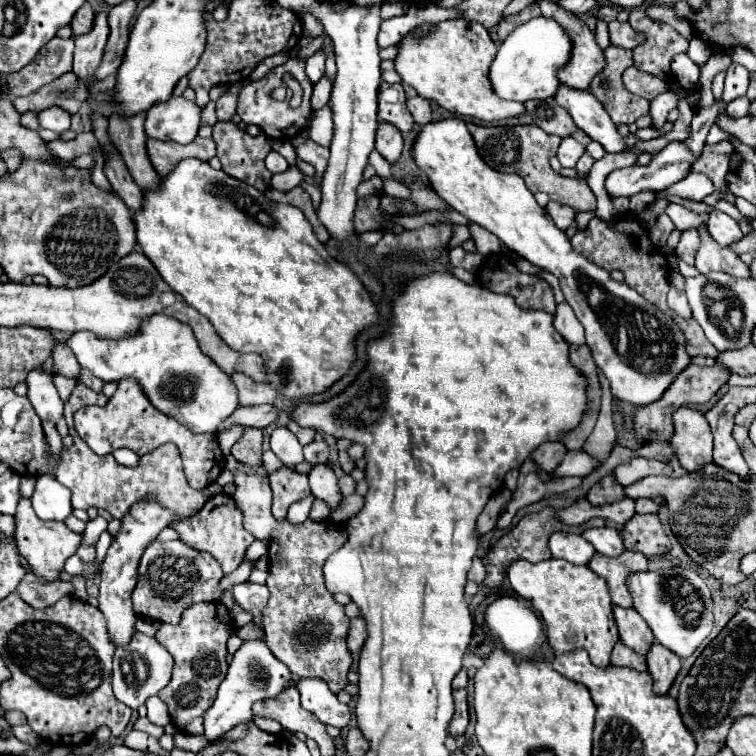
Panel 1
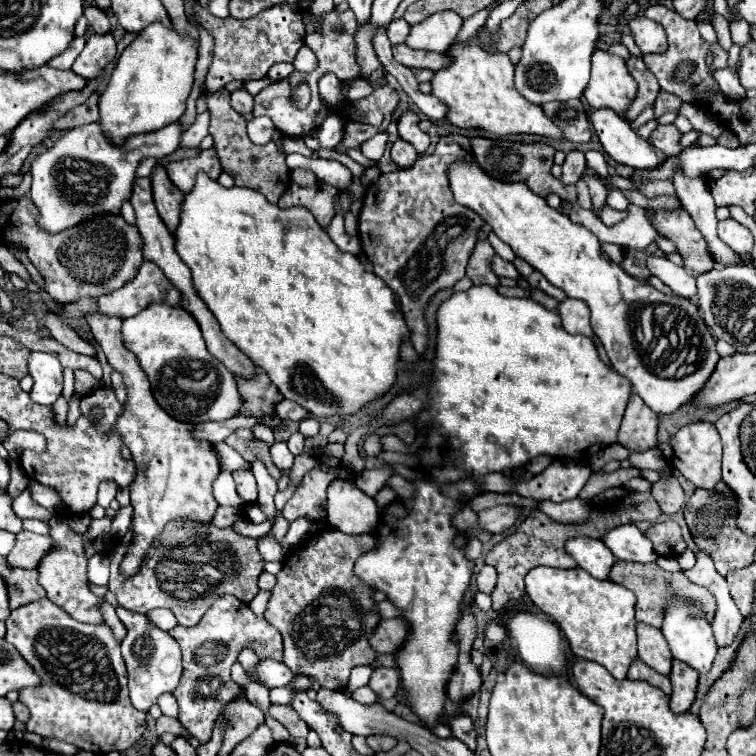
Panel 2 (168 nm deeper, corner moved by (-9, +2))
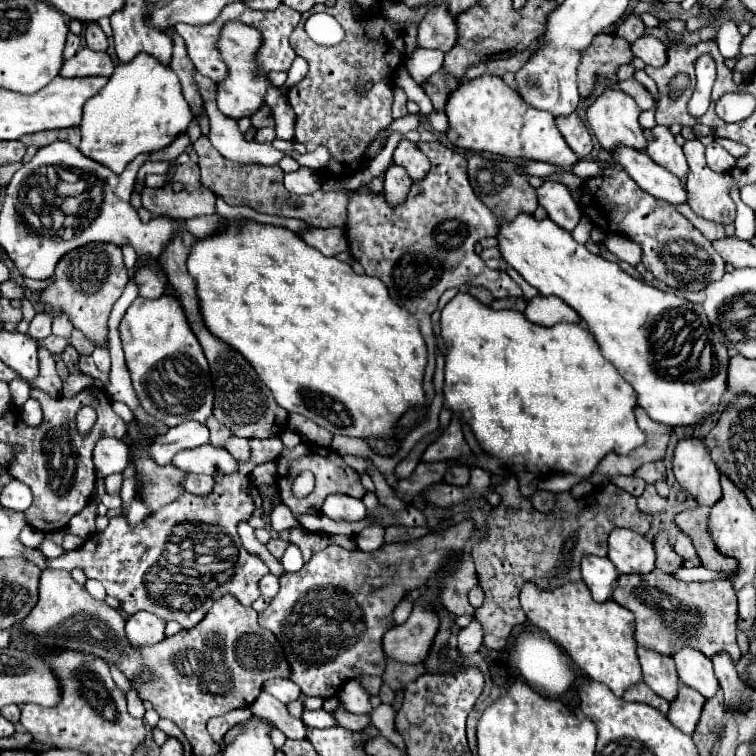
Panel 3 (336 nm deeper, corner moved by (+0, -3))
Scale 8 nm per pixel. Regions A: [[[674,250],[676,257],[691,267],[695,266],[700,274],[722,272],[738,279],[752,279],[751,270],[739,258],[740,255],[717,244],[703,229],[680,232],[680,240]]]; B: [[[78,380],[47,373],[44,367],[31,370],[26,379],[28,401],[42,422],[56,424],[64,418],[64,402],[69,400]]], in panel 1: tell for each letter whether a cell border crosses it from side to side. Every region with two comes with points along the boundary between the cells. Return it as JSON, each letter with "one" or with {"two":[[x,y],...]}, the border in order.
{"A":{"two":[[699,231],[699,245],[695,253],[694,265]]},"B":{"two":[[54,375],[52,383],[58,395],[64,401]]}}

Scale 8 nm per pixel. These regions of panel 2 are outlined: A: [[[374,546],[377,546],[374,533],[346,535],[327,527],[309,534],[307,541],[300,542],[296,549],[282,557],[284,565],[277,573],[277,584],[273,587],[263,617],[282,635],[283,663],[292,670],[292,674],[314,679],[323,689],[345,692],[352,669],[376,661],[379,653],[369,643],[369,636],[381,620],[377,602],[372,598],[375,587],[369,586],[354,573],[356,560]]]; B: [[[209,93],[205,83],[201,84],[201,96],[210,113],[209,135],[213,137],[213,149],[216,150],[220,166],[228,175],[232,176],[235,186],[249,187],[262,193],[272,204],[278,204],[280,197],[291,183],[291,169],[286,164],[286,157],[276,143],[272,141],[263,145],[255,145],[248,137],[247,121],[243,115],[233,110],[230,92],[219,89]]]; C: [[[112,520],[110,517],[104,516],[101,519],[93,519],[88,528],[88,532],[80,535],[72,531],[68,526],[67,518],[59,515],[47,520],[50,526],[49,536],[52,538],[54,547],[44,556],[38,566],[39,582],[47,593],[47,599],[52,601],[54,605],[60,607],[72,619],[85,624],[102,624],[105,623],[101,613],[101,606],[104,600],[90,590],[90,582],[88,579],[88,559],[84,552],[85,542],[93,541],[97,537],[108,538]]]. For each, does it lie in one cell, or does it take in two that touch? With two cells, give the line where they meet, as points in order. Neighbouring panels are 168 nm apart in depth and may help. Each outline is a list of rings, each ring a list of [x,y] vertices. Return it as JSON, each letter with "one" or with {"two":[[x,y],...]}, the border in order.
{"A":"one","B":"one","C":"one"}

